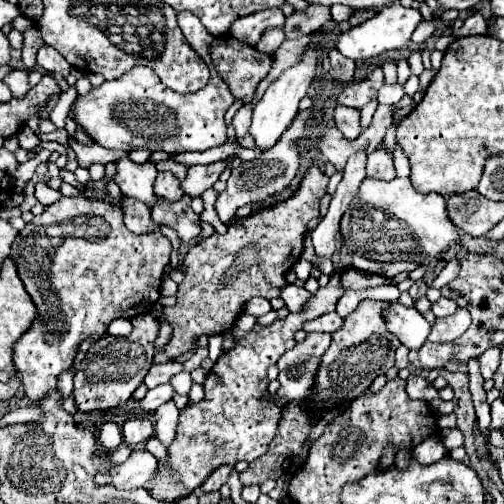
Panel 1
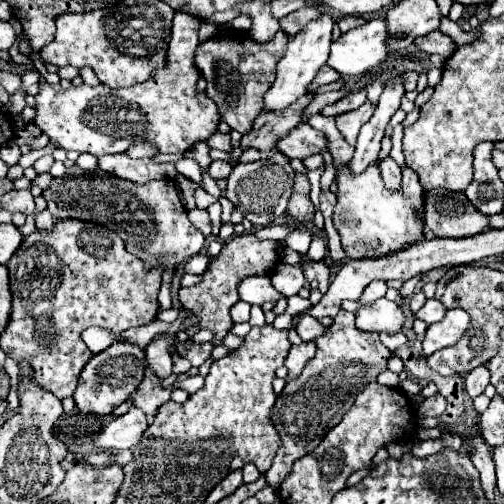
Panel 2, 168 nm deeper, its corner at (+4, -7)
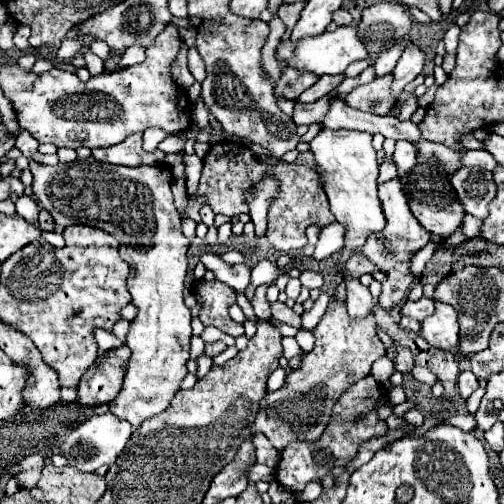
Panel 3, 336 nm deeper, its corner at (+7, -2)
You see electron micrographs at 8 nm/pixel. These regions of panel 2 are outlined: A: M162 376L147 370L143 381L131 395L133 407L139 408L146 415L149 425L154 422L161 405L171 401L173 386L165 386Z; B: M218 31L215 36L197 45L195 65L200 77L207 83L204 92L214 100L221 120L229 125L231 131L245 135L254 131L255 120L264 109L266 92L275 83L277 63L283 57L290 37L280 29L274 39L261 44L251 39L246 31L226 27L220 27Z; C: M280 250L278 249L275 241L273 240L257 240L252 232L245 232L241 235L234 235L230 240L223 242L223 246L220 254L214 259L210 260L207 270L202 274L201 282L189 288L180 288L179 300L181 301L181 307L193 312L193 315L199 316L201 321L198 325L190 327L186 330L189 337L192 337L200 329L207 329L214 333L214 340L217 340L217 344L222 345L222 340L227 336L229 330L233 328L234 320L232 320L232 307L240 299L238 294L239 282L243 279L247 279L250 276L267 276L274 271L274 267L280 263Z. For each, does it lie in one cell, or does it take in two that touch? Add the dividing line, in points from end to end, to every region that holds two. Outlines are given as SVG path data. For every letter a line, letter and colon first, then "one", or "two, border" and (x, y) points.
A: one
B: one
C: one

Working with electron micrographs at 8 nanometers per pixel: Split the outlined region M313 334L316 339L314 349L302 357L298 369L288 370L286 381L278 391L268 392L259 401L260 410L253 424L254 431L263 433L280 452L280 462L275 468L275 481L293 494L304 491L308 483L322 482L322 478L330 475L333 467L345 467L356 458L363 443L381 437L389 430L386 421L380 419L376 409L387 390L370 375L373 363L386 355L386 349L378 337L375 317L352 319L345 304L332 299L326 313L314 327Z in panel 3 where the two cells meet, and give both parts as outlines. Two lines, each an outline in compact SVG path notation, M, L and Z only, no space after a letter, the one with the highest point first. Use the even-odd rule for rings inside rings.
M334 299L326 309L318 325L314 327L313 336L316 339L314 349L302 357L302 363L294 371L288 370L286 381L278 391L268 392L259 401L260 410L256 414L253 428L255 432L263 433L278 452L292 442L315 442L320 439L326 426L333 415L333 408L337 405L338 399L354 383L370 375L373 363L386 355L386 349L378 337L378 325L375 317L368 316L365 319L352 319L349 317L345 304L340 304Z
M372 375L360 379L357 383L354 383L353 387L350 387L347 391L344 391L343 395L340 396L340 399L337 401L337 405L333 408L333 415L330 419L328 426L322 436L318 441L315 442L292 442L284 448L284 451L280 452L280 462L275 468L275 481L280 483L285 489L289 489L293 494L300 493L304 491L304 488L308 483L312 482L322 482L322 478L326 475L330 475L333 467L344 466L349 464L356 458L360 446L363 446L363 443L367 443L370 439L375 437L381 437L388 432L389 428L386 426L386 421L383 421L378 416L378 403L384 393L387 390L382 388L376 379Z

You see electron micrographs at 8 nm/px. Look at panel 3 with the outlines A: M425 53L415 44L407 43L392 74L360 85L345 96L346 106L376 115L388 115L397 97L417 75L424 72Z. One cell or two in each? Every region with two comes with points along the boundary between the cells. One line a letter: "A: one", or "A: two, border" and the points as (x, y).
A: two, border (392, 74), (388, 89), (389, 94), (396, 98)

